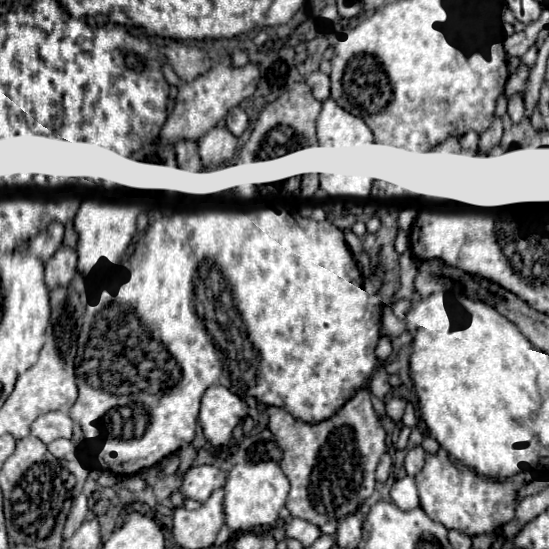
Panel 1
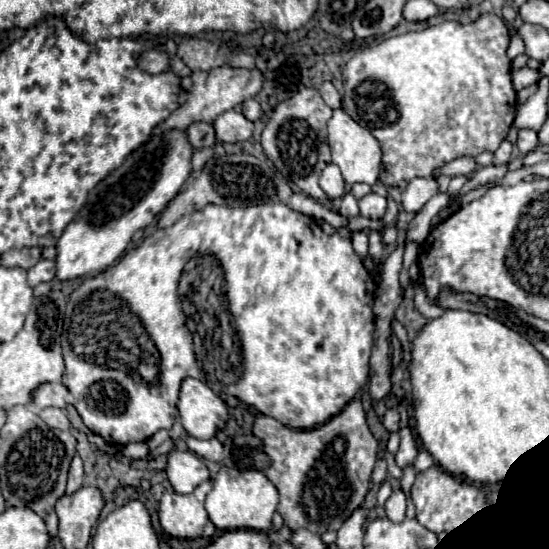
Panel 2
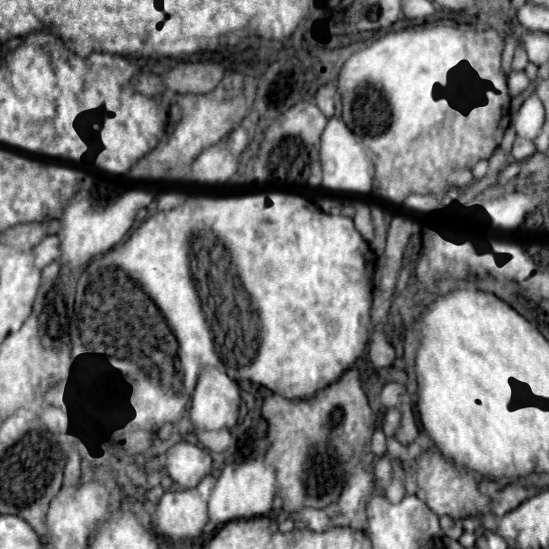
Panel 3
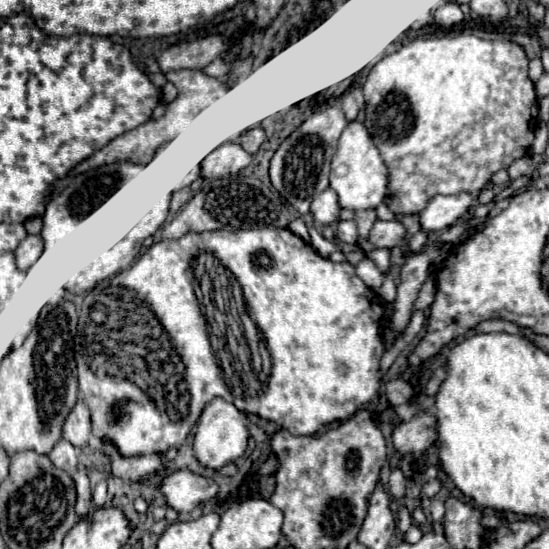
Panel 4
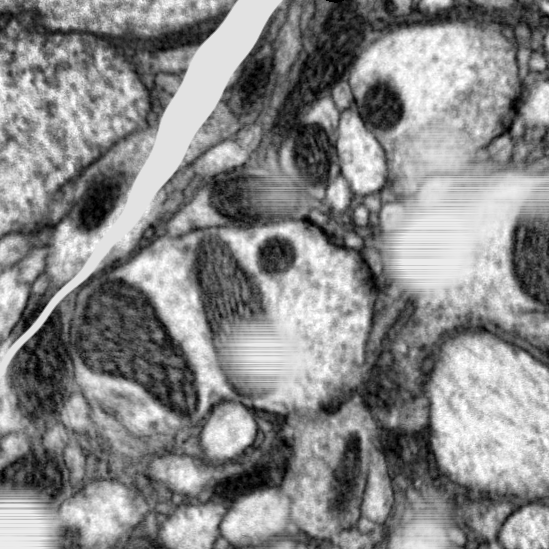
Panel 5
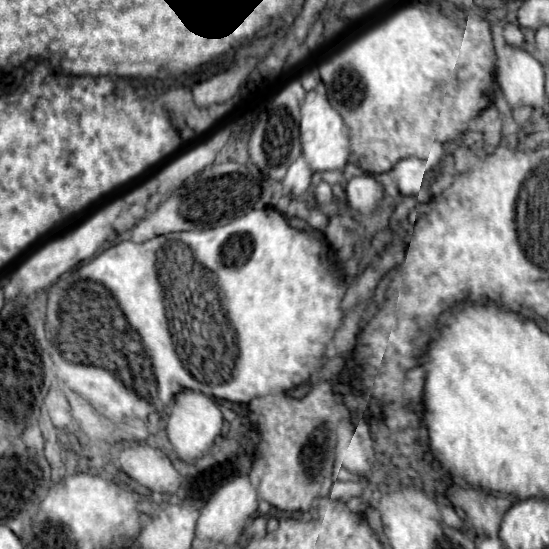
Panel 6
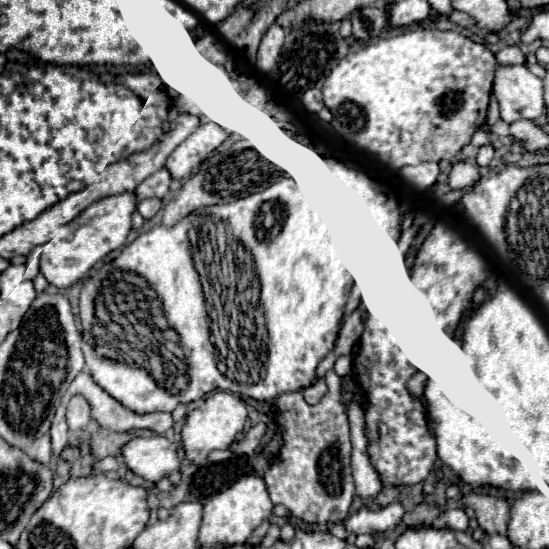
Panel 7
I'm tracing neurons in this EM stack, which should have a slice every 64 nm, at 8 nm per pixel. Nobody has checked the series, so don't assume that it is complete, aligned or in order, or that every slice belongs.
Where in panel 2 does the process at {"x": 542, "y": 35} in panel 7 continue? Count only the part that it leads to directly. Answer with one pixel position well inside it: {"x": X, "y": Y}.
{"x": 540, "y": 44}

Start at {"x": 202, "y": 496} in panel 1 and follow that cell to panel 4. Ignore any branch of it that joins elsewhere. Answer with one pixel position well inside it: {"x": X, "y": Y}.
{"x": 184, "y": 491}

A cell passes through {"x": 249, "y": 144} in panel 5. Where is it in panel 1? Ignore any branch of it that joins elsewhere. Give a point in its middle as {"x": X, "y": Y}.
{"x": 237, "y": 121}

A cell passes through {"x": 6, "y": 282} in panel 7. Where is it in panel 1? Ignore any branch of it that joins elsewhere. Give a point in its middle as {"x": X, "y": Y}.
{"x": 62, "y": 269}

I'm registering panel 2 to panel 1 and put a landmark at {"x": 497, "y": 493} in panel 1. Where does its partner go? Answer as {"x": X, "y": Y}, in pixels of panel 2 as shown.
{"x": 486, "y": 491}

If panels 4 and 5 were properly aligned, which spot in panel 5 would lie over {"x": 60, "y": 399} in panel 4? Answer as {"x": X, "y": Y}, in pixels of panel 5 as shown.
{"x": 52, "y": 387}

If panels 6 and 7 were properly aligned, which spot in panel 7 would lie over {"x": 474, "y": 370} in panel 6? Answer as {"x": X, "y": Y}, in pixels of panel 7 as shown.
{"x": 503, "y": 340}

